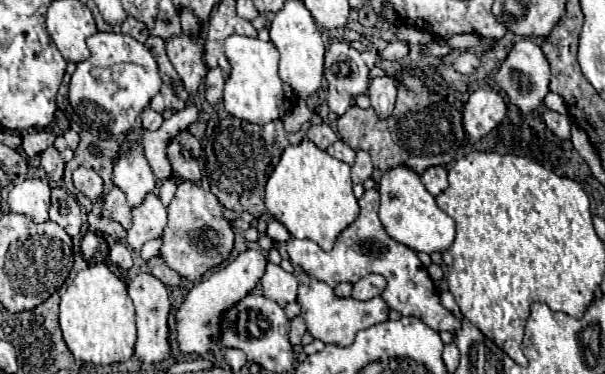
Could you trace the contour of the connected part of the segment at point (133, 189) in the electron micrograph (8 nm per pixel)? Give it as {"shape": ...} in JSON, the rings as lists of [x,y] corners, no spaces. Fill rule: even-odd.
{"shape":[[[135,145],[129,153],[121,155],[121,159],[115,163],[113,183],[125,193],[131,209],[139,207],[145,201],[145,197],[155,191],[155,185],[157,185],[155,177],[139,145]]]}

